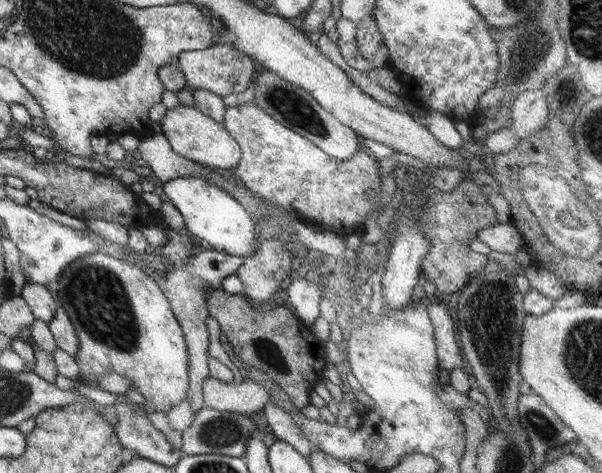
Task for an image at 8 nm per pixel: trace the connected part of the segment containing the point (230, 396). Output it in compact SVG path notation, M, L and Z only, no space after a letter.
M210 376L203 381L202 389L204 406L219 412L250 415L265 408L270 400L270 393L253 380L226 384Z

